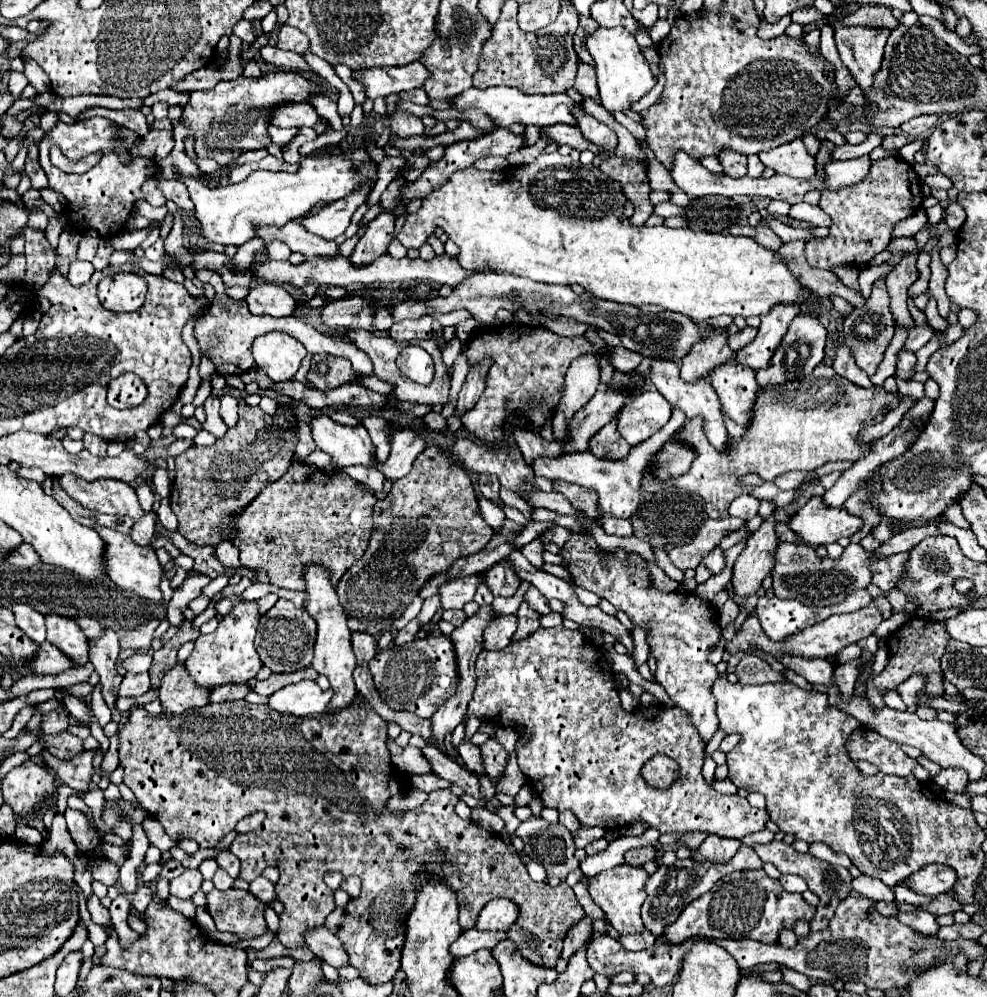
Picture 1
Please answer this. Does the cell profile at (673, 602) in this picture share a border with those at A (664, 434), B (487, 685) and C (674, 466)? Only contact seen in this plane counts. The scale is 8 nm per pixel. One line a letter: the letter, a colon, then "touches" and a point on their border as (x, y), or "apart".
A: touches (585, 488)
B: touches (691, 722)
C: apart

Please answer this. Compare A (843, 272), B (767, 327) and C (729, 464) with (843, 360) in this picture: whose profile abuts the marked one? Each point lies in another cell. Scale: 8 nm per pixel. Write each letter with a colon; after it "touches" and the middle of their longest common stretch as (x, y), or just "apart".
A: apart
B: apart
C: touches (849, 379)

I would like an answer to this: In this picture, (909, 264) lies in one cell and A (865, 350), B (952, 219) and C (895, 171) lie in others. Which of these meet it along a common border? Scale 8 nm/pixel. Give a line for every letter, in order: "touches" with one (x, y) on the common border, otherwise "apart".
A: touches (889, 298)
B: apart
C: apart

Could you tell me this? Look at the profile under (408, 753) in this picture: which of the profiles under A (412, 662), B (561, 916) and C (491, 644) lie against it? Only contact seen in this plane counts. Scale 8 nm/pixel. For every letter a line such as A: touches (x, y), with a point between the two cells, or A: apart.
A: apart
B: touches (391, 761)
C: apart

